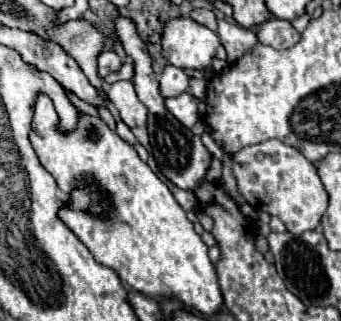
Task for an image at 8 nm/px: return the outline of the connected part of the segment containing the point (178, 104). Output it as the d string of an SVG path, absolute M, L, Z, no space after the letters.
M184 92L180 96L166 98L166 108L174 114L178 122L182 122L186 128L192 128L198 120L198 98Z

